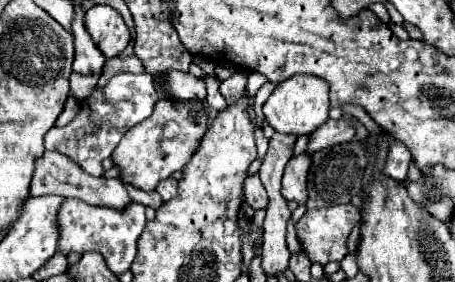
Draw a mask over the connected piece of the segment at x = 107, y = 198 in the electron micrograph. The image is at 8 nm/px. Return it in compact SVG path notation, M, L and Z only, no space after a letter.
M45 151L35 161L35 173L33 173L33 181L31 181L31 197L43 197L43 195L77 197L89 205L103 205L103 207L115 207L115 209L123 209L131 201L119 179L93 177L87 171L81 171L81 167L77 167L77 163L73 163L71 159L67 159L67 155L61 155L59 151Z

